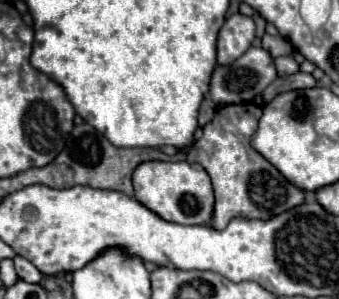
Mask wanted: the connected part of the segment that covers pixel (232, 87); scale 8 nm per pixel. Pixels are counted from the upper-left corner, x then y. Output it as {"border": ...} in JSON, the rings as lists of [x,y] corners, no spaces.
{"border":[[[248,48],[238,60],[226,66],[216,66],[210,82],[210,98],[218,106],[226,104],[242,104],[250,102],[256,94],[264,92],[264,88],[276,78],[276,68],[272,56],[264,48]]]}

